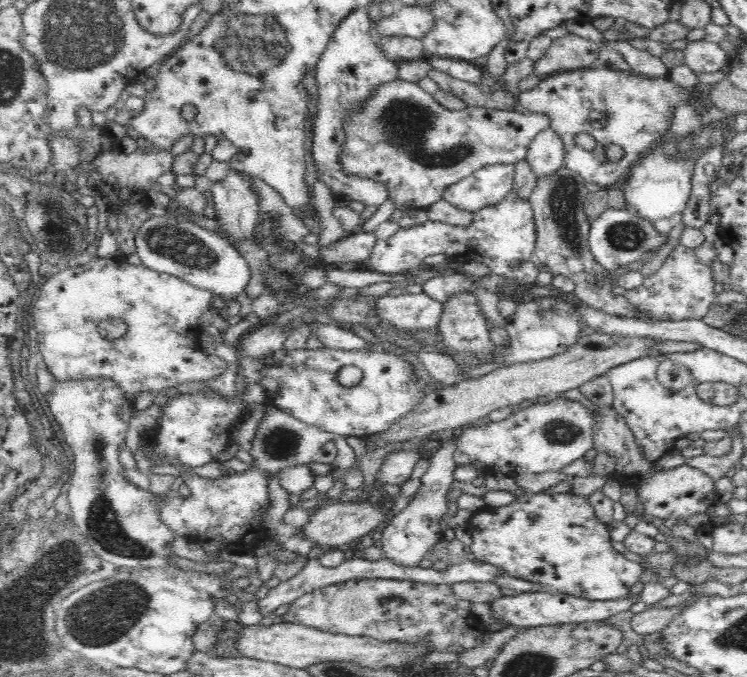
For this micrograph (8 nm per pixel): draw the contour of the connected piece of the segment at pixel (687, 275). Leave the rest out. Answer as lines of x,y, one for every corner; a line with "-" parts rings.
679,244
662,267
644,279
642,286
623,292
623,295
645,320
700,320
709,313
716,298
715,283
712,269
698,261
692,248

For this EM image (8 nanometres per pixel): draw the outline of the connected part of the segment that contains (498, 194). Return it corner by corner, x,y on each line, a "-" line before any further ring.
492,164
448,186
443,200
467,211
476,211
506,199
515,183
515,164

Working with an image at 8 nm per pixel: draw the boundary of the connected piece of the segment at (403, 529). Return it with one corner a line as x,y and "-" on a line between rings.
448,438
433,446
427,453
430,455
429,469
421,477
421,485
407,506
392,518
382,531
382,538
377,543
383,550
383,558
402,566
418,565
420,560
427,557
428,550
443,538
443,527
440,518
453,512
454,506
449,498
454,482
455,463
453,452
457,449
455,440

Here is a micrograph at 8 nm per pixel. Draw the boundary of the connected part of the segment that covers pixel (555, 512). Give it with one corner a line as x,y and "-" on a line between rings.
572,490
556,494
548,491
522,493
508,505
482,508
472,514
466,530
471,534
473,541
470,547
476,560
493,564
508,576
542,585
548,593
560,592
592,601
616,600
629,595
644,571
642,563
628,560
614,549
608,525
598,519
586,495
575,494

